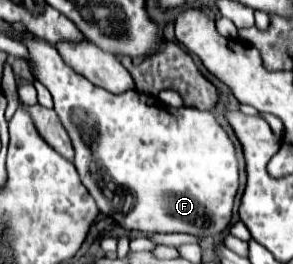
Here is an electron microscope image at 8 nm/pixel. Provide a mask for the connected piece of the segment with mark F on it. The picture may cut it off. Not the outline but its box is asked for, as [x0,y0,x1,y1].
[24,37,238,237]

